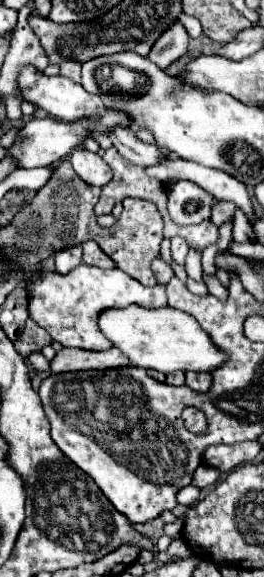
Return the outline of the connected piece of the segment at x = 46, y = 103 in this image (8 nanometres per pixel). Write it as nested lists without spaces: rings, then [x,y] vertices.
[[[23,66],[23,70],[17,76],[17,88],[19,88],[25,102],[29,102],[29,104],[45,110],[49,116],[55,116],[55,118],[65,120],[65,122],[77,122],[83,118],[91,118],[99,110],[105,108],[101,98],[95,94],[89,94],[81,84],[77,84],[69,78],[63,78],[59,74],[47,76],[45,72],[35,70],[35,66]]]

